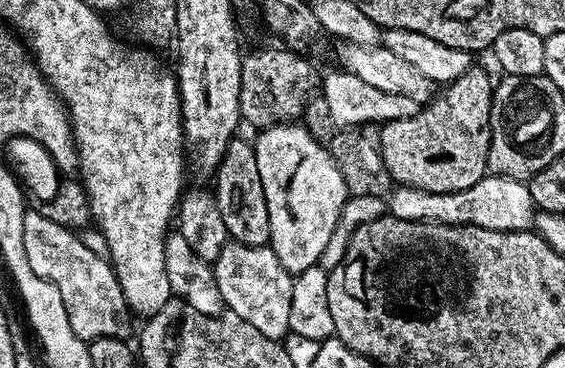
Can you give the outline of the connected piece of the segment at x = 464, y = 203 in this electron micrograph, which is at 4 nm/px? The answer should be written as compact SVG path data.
M485 175L474 187L462 193L430 193L408 186L399 186L388 199L391 216L407 221L438 221L444 225L472 225L487 230L529 230L534 223L536 208L527 184L513 177Z

